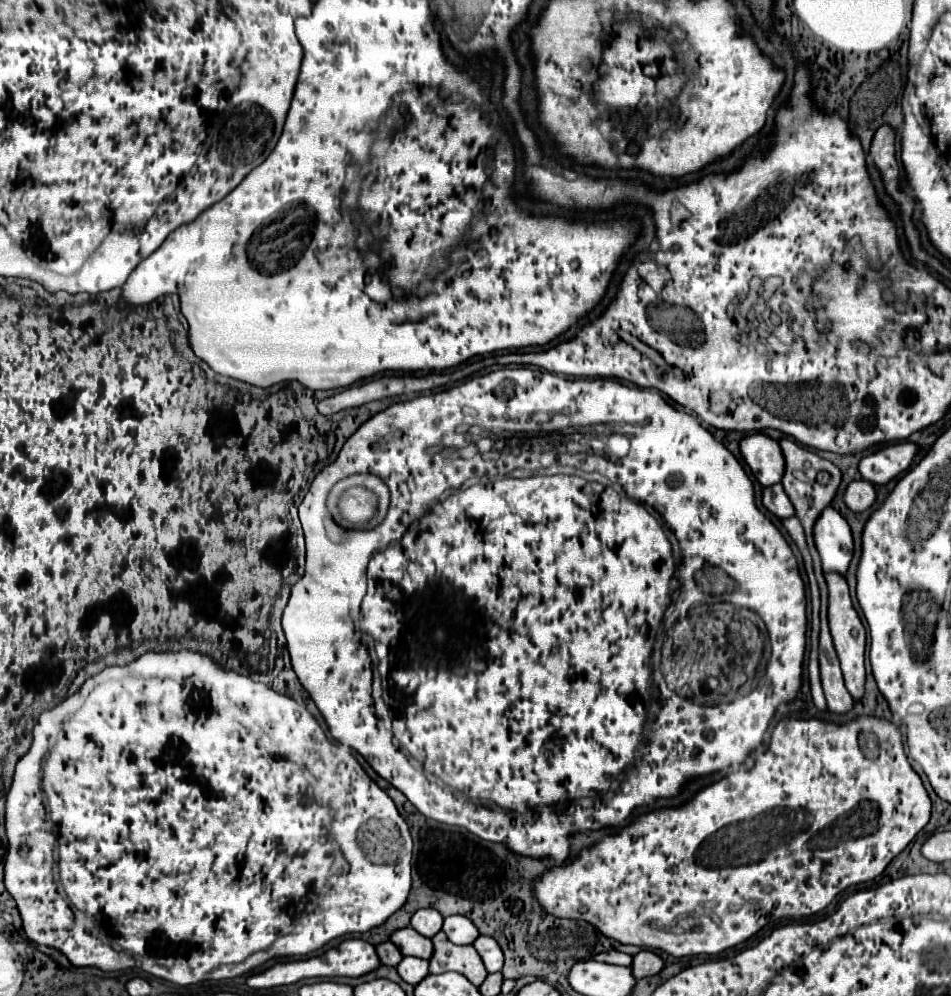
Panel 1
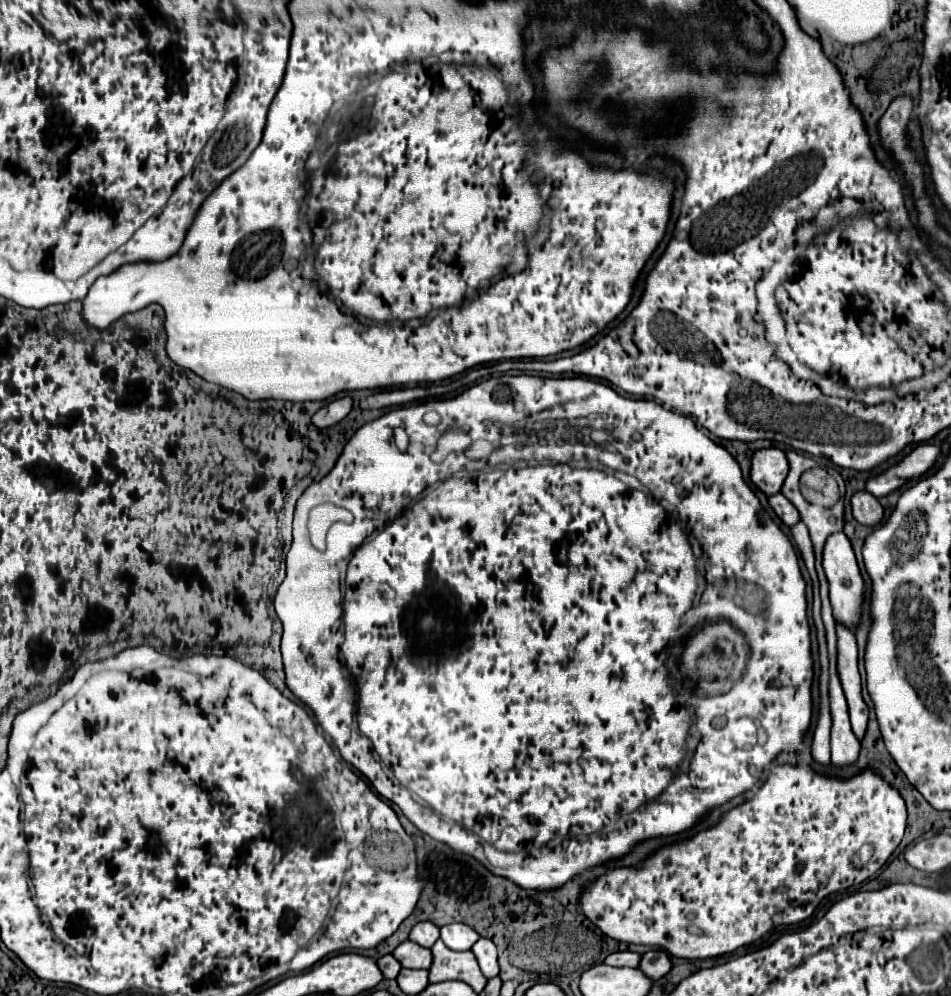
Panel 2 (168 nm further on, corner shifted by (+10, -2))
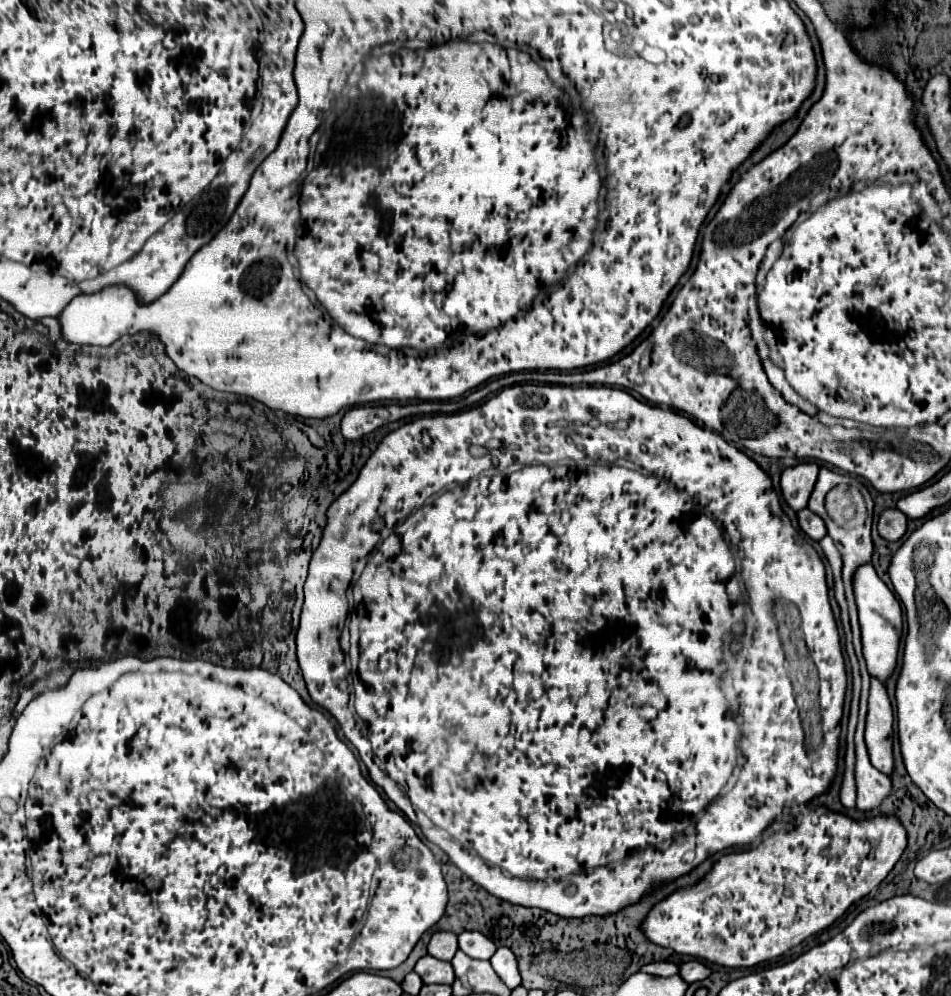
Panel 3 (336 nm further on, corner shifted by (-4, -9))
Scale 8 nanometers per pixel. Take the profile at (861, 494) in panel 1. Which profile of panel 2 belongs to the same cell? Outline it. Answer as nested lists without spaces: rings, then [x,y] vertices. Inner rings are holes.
[[[859,490],[851,496],[851,510],[859,524],[865,526],[877,526],[883,518],[883,508],[877,502],[877,498],[865,490]]]

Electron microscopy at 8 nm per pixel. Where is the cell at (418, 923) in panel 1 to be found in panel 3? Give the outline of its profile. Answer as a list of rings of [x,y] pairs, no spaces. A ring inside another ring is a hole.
[[[437,931],[433,933],[429,941],[429,955],[441,961],[451,961],[457,951],[457,935],[449,931]]]

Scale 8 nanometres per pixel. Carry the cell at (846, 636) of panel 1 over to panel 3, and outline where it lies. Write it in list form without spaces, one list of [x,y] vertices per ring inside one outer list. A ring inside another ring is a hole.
[[[871,679],[869,713],[865,727],[865,743],[875,769],[885,775],[893,773],[893,709],[883,685]]]

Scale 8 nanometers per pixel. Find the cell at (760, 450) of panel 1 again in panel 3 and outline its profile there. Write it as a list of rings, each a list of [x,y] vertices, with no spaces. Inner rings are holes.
[[[799,463],[799,465],[783,471],[781,491],[793,511],[801,511],[807,507],[807,501],[813,493],[817,475],[819,475],[817,463]]]

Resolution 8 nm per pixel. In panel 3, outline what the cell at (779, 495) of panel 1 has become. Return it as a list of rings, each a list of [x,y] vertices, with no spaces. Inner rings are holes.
[[[803,509],[803,511],[797,513],[797,517],[799,517],[801,529],[803,529],[813,541],[821,541],[821,539],[827,535],[827,527],[825,527],[823,519],[821,519],[819,515],[815,515],[813,511]]]

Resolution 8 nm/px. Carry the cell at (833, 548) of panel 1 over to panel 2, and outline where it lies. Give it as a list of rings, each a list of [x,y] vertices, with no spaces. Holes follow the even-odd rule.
[[[843,532],[829,534],[825,548],[823,548],[823,570],[825,570],[827,582],[829,582],[829,598],[831,598],[831,606],[833,606],[833,616],[853,630],[859,622],[863,578],[859,574],[859,566],[857,566],[851,542],[847,540],[847,536]]]

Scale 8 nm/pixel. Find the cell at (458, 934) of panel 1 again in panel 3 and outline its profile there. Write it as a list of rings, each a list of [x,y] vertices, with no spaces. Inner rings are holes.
[[[463,931],[459,935],[459,949],[471,959],[491,959],[497,951],[495,943],[489,937],[483,937],[479,931]]]

